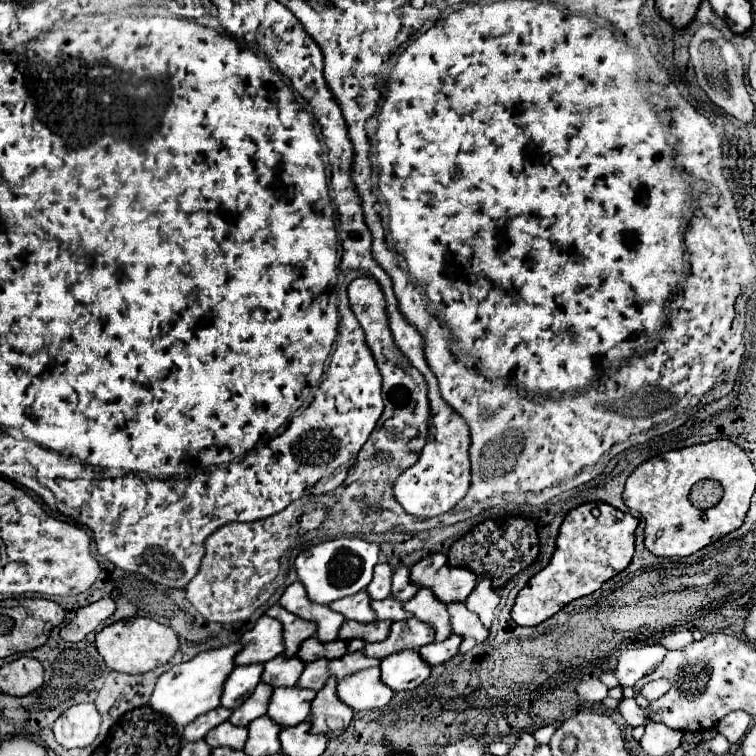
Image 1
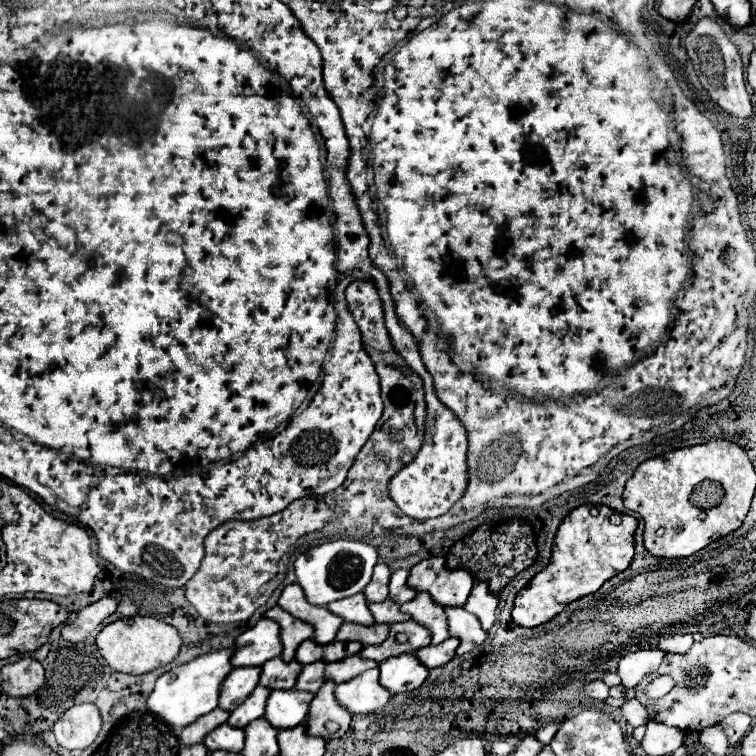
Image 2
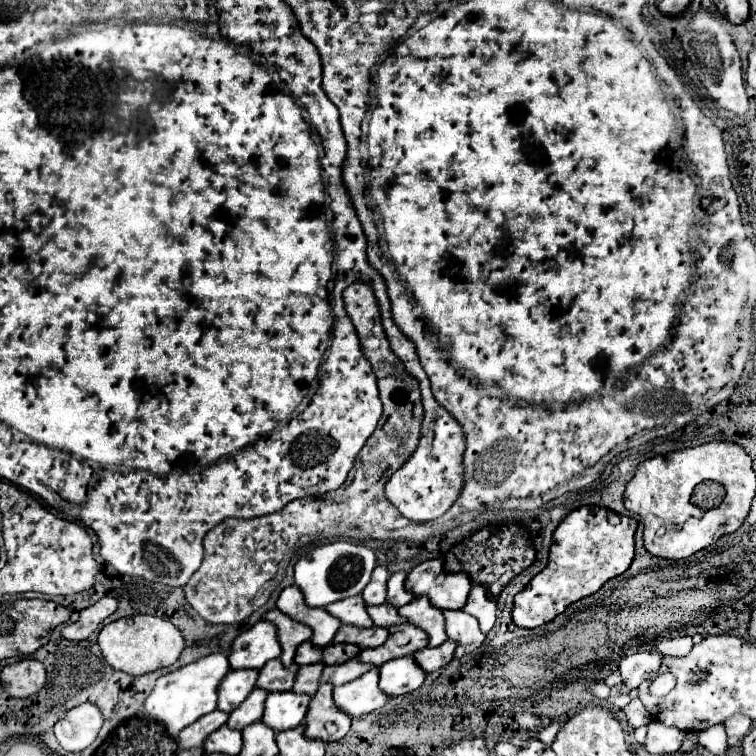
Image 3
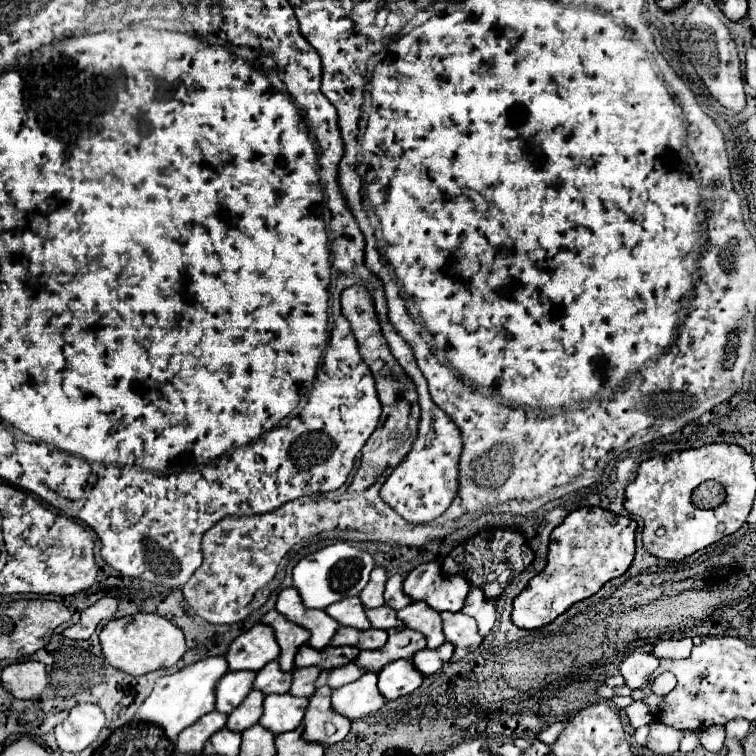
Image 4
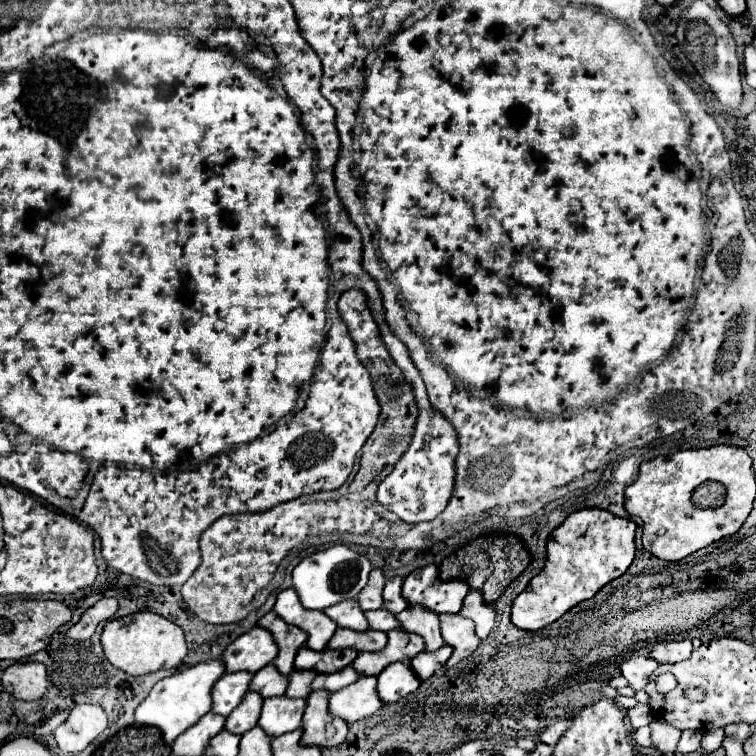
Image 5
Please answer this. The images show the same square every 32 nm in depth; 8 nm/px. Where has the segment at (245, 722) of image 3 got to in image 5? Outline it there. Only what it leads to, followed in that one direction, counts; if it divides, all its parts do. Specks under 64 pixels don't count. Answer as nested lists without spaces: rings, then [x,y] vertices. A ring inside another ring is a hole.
[[[248,692],[244,696],[244,700],[226,716],[226,724],[224,730],[242,736],[244,732],[252,730],[256,726],[256,720],[260,716],[260,708],[262,708],[262,698],[256,692]]]

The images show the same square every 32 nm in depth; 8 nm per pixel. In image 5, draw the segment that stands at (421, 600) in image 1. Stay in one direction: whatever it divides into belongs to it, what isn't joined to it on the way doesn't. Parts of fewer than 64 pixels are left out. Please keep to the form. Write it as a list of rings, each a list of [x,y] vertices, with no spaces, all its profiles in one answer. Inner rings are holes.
[[[406,608],[400,612],[400,616],[396,616],[396,620],[400,622],[400,630],[422,636],[426,646],[424,650],[428,652],[434,652],[444,644],[440,636],[438,616],[432,616],[432,612],[424,612],[422,608]]]

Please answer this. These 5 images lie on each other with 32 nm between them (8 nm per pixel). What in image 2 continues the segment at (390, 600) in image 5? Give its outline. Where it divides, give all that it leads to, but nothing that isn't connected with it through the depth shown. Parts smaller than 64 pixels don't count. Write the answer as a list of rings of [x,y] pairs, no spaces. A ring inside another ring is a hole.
[[[396,570],[390,578],[390,594],[388,598],[396,604],[404,604],[404,602],[410,602],[416,592],[412,592],[408,586],[406,586],[406,578],[408,578],[408,570]]]

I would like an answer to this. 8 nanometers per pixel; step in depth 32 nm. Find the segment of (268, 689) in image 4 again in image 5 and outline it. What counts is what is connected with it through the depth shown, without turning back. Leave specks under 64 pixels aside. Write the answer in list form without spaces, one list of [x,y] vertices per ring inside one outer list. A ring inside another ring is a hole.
[[[268,664],[254,674],[248,688],[250,688],[250,692],[258,692],[266,700],[266,698],[274,698],[274,696],[284,696],[286,686],[288,686],[288,676],[280,676],[276,672],[276,666]]]

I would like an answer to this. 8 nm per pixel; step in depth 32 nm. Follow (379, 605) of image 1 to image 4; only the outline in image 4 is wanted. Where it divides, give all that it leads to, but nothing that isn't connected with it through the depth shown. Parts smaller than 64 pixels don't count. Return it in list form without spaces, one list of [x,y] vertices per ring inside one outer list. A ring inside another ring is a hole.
[[[380,606],[380,608],[366,610],[366,616],[368,616],[372,628],[390,630],[390,628],[398,628],[398,626],[402,626],[400,620],[396,618],[396,612],[392,612],[392,608],[388,608],[388,606]]]

